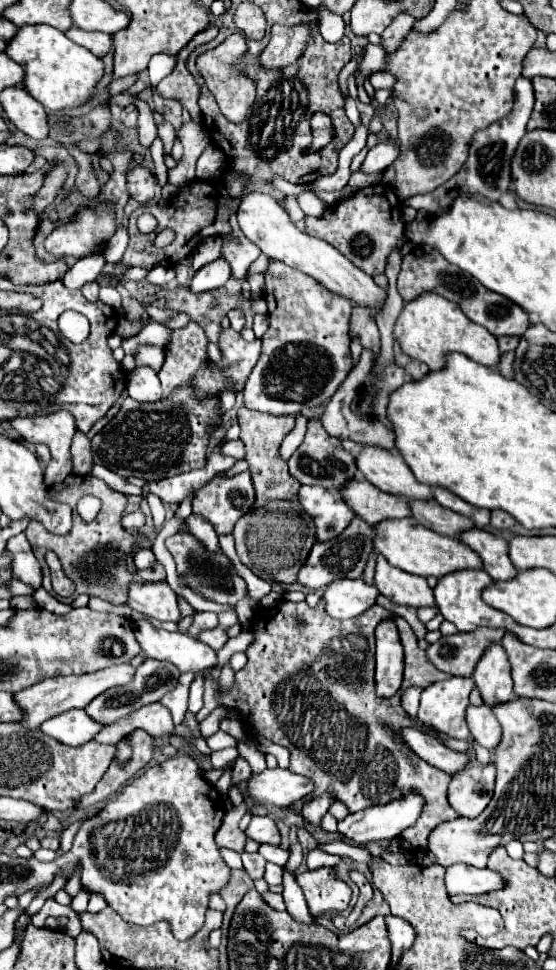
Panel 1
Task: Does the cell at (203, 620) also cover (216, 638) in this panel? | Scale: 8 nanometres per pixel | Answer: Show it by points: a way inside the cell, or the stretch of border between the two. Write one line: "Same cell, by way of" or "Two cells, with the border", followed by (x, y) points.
Two cells, with the border (197, 637), (199, 636), (199, 633), (202, 630), (212, 629), (218, 625)

